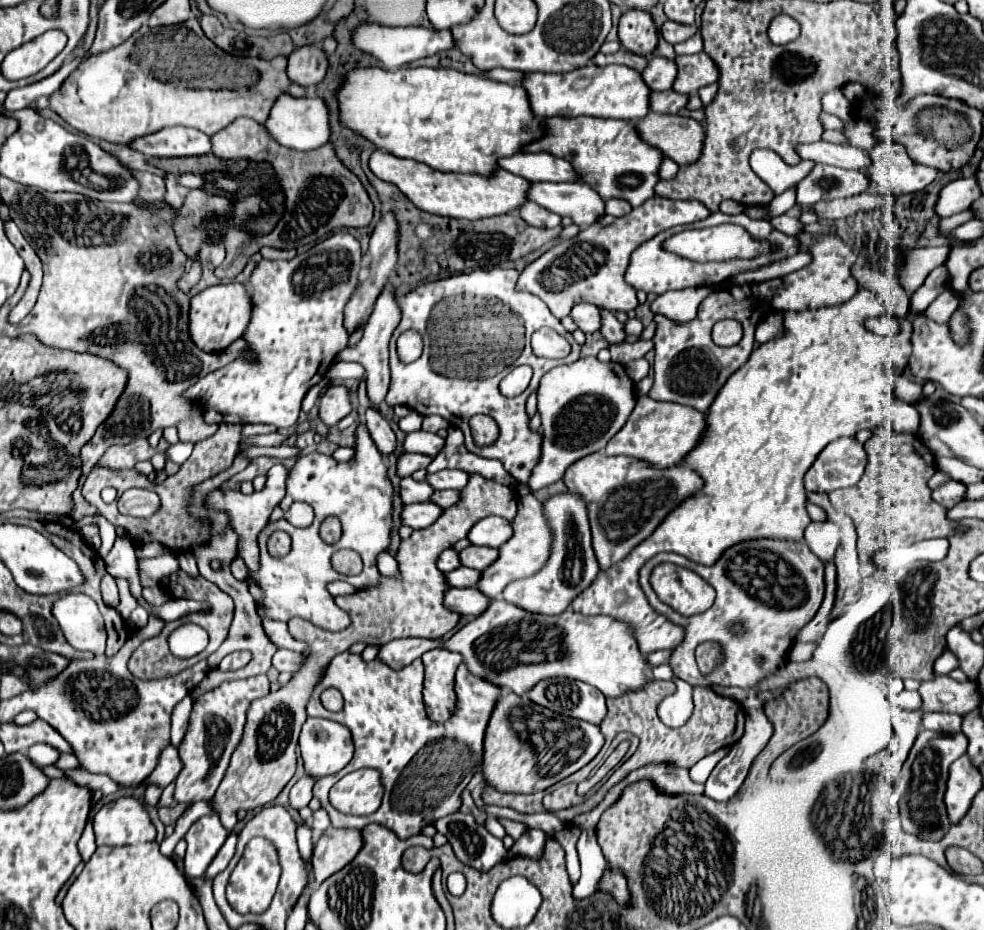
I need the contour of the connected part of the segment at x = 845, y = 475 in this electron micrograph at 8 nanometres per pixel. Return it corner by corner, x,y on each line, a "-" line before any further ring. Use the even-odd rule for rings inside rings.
856,436
830,442
814,460
804,476
806,490
832,492
854,486
866,466
866,452

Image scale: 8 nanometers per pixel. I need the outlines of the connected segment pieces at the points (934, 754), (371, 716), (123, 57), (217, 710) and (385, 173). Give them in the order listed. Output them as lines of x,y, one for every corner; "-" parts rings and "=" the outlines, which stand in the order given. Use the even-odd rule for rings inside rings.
922,730
910,750
908,760
904,762
902,774
908,776
906,794
900,800
900,814
902,814
902,826
904,832
914,834
922,840
942,840
944,834
950,828
946,806
944,806
944,790
948,780
948,766
966,754
966,736
962,732
956,734
938,734
=
342,652
326,668
324,678
312,692
306,706
308,716
320,716
348,726
354,740
354,758
338,774
318,778
314,784
314,796
330,816
330,824
336,828
362,828
366,824
382,824
390,828
398,838
408,838
420,832
422,826
452,814
460,806
460,794
478,770
482,760
482,736
488,724
494,702
500,688
472,676
466,666
458,666
454,676
456,708
448,722
436,726
426,718
422,706
422,680
424,666
420,660
394,670
382,660
364,662
358,654
-
326,688
336,688
344,696
344,708
340,712
328,712
320,704
320,694
-
358,768
374,768
380,772
384,786
384,800
378,812
370,816
348,816
336,812
328,802
328,790
344,774
=
190,18
166,28
150,28
144,24
126,42
86,58
64,80
60,90
50,96
50,110
78,132
116,144
128,144
134,138
154,134
166,126
190,126
212,136
240,116
248,116
264,124
274,100
288,86
290,80
286,76
284,56
274,60
230,56
204,36
196,18
=
264,674
246,678
246,680
222,682
218,688
206,692
194,702
188,730
178,748
184,768
176,778
176,792
174,792
176,802
198,802
198,800
210,800
214,796
224,776
224,770
228,768
230,754
240,742
246,710
252,700
262,698
270,692
268,684
270,682
=
380,150
372,152
368,168
376,178
394,184
418,210
448,218
478,220
512,212
520,208
522,202
526,202
526,190
530,186
528,180
514,176
504,168
498,168
498,174
494,174
494,178
482,178
478,174
446,174
414,160
394,158
392,154

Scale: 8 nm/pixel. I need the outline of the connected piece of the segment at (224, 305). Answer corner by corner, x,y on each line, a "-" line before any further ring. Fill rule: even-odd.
232,282
232,284
208,286
206,290
190,298
190,312
188,312
190,340
204,352
218,352
226,348
230,342
234,342
244,334
250,322
250,308
252,308
250,296
242,284

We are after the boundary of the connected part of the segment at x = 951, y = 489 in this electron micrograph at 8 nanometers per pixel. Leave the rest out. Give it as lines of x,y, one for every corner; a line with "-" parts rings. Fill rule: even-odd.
950,480
950,482
944,484
942,488
934,490
934,492
932,492
932,498
934,498
936,502
940,502
942,506
946,506
946,508
954,508
960,500
964,500
964,494
966,494
964,484

